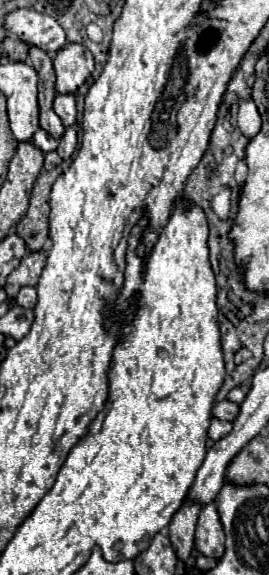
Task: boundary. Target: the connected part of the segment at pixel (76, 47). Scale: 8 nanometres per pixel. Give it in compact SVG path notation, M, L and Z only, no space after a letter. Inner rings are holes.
M66 44L54 56L56 92L72 94L82 86L94 70L94 58L82 44Z

